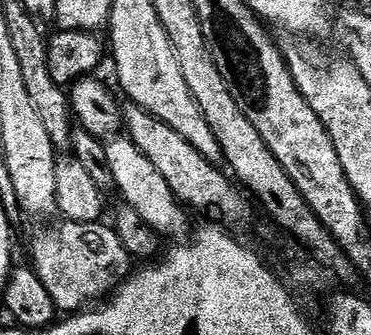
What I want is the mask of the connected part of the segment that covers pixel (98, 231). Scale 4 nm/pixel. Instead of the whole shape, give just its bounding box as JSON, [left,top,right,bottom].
[30,219,133,315]

